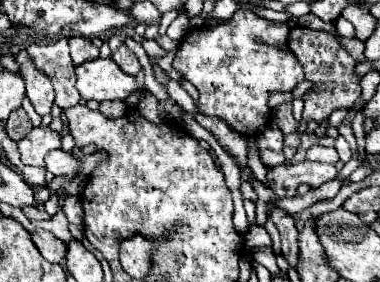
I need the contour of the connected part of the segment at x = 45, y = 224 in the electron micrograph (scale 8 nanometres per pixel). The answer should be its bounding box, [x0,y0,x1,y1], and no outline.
[34,210,76,242]

